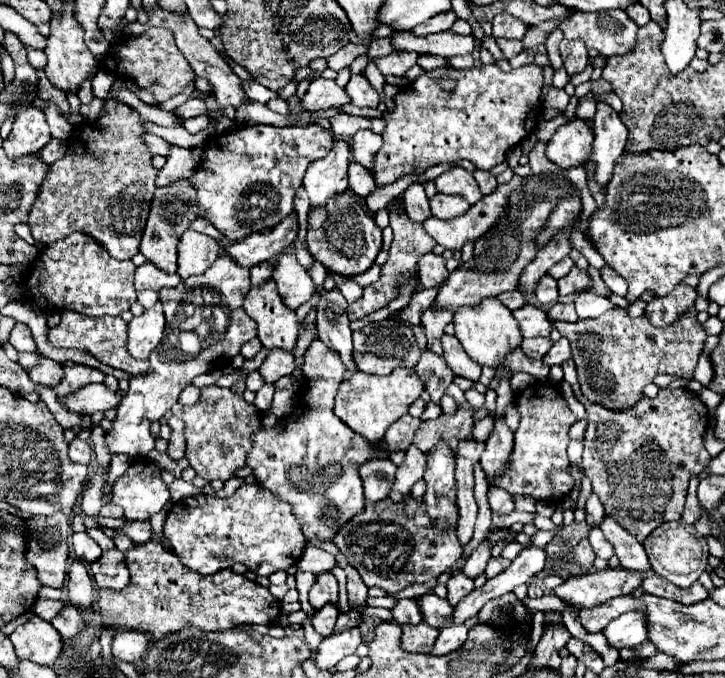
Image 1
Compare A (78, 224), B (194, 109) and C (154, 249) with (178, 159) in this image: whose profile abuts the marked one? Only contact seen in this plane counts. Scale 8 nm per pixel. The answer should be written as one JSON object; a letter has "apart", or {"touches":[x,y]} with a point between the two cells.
{"A":{"touches":[154,179]},"B":"apart","C":{"touches":[172,183]}}

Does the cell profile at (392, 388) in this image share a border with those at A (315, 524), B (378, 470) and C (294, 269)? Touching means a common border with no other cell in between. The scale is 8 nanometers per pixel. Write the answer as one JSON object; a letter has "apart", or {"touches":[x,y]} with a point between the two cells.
{"A":{"touches":[346,423]},"B":"apart","C":"apart"}

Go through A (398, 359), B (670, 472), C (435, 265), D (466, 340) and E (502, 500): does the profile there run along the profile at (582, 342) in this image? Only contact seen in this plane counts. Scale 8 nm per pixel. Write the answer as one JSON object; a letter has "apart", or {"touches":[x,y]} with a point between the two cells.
{"A":"apart","B":{"touches":[613,409]},"C":"apart","D":"apart","E":"apart"}

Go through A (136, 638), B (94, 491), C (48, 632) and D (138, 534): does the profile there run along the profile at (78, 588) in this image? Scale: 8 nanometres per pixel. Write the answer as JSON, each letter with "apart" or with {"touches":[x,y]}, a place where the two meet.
{"A":"apart","B":"apart","C":"apart","D":"apart"}

